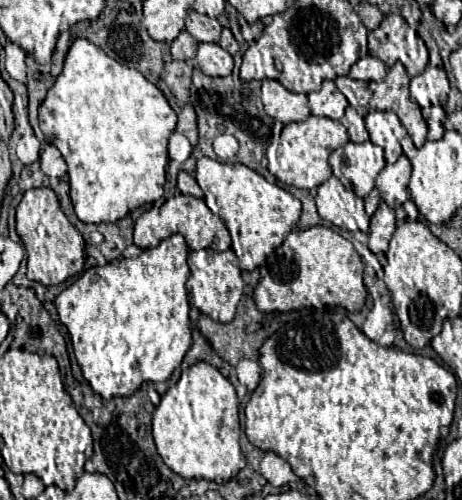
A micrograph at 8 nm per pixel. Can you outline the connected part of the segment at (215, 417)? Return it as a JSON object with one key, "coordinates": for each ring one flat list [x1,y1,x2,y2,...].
{"coordinates":[[197,362,182,370,179,382,169,386,153,412,153,438,163,462,187,480,229,482,245,468,239,448,239,402,233,384,211,364]]}

